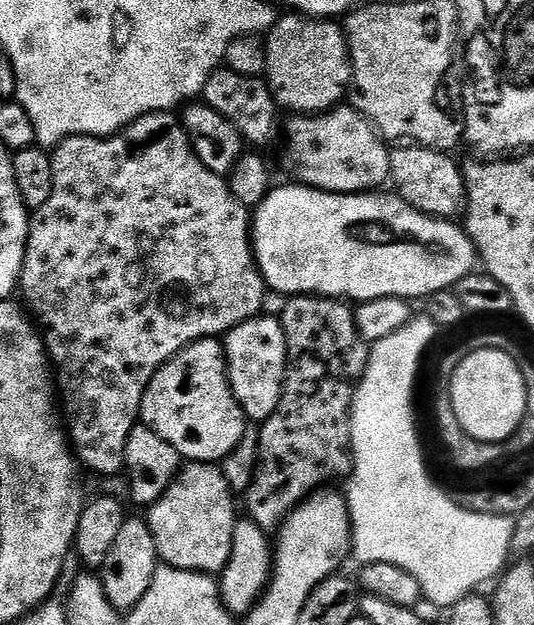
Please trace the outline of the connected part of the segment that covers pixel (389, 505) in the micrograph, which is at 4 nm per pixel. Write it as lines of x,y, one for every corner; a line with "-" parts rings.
421,315
422,317
415,316
412,320
407,323
404,327
400,327
400,331
396,331
392,335
388,335
388,339
380,339
379,341
373,342
372,348
370,349
370,357
366,361
366,370
364,371
364,375
362,376
362,381
358,385
358,389
354,392
354,406
350,409
350,448
352,450
352,472
348,478
348,484
350,484
350,490
345,490
344,496
346,498
346,503
349,507
349,517
350,517
350,527
351,527
351,552
353,560
357,560
357,564
363,565
371,565
372,563
391,563
391,565
400,567
401,570
408,571
410,575
414,579
416,579
417,583
421,587
422,596
426,597
430,602
435,603
436,606
440,606
443,609
449,609
454,606
456,603
460,601
462,598
466,598
471,596
477,589
476,587
480,586
482,583
492,579
495,580
507,566
511,556
511,543
512,543
512,535
514,529
515,520
511,517
500,516
500,515
484,515
483,512
472,512
468,511
466,508
462,508
459,505
455,504
453,496
448,492
441,493
440,490
434,486
434,481
430,478
430,473
426,470
426,461
422,458
422,445
418,442
418,429
414,426
414,380
418,377
418,368
422,365
422,356
426,353
426,348
429,347
430,344
434,341
434,336
437,333
440,333
439,326
436,324
433,317
429,315

